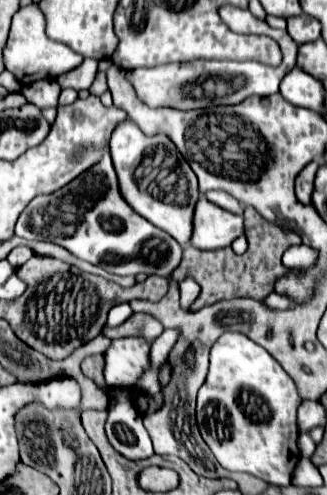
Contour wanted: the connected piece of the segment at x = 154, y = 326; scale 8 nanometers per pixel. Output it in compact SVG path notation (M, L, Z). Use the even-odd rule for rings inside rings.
M133 313L125 323L117 325L117 327L105 327L103 335L109 339L141 335L141 337L149 337L153 341L157 335L161 335L161 323L147 313Z

